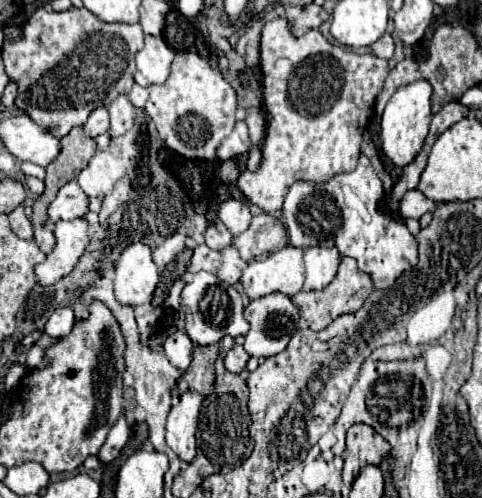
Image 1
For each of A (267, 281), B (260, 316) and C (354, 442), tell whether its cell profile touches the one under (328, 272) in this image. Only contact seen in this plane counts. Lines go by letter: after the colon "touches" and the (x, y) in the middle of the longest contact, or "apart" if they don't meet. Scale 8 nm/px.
A: touches (303, 268)
B: apart
C: apart

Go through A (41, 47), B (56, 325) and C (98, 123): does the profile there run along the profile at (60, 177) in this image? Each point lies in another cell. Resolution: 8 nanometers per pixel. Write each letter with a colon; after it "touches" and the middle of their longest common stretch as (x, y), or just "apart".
A: touches (70, 130)
B: apart
C: touches (86, 134)

